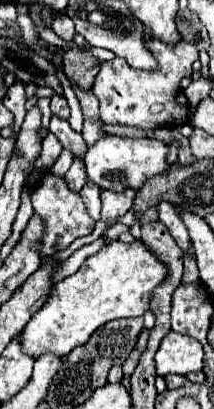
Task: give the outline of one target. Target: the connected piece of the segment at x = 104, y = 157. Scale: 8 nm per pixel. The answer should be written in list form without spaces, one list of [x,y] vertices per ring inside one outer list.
[[[107,136],[99,138],[93,146],[85,152],[85,172],[91,182],[95,182],[99,188],[109,190],[125,190],[133,188],[137,190],[145,180],[149,180],[155,174],[163,174],[169,166],[165,162],[167,156],[167,144],[161,140],[151,138],[119,138],[119,136]]]

